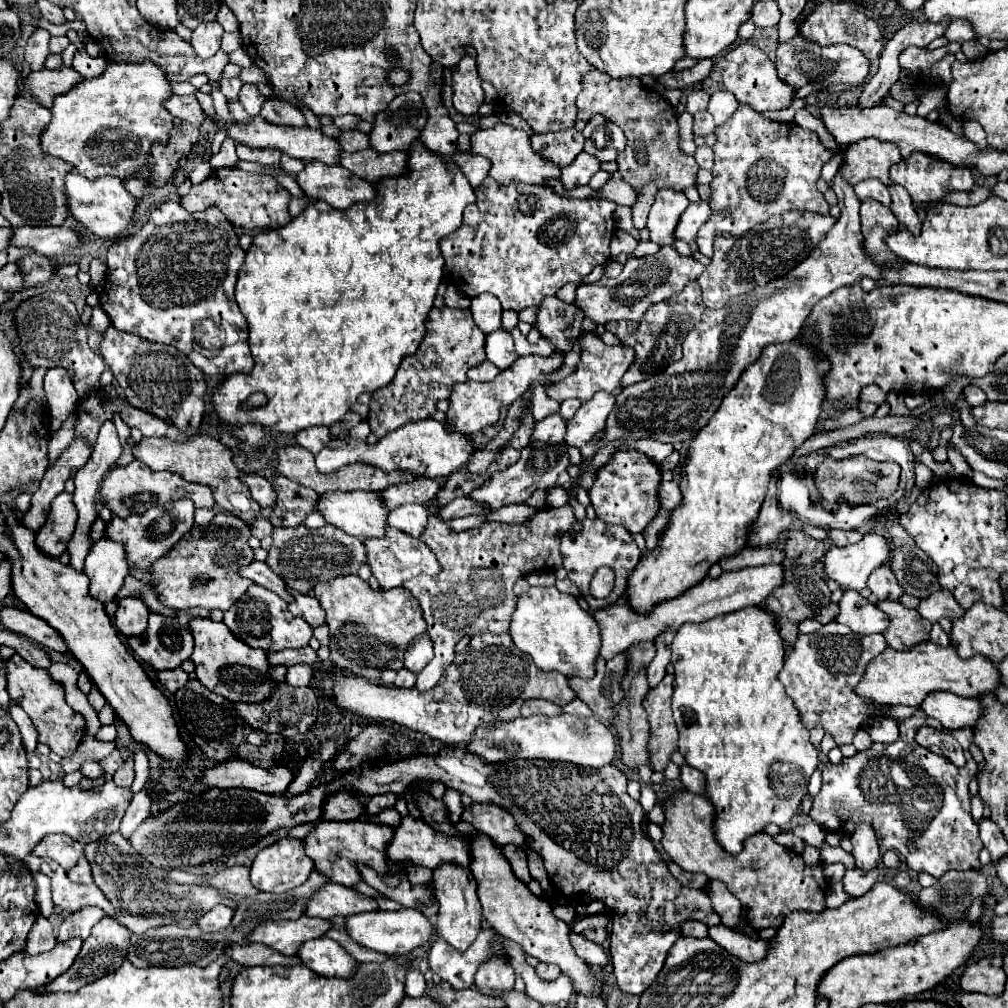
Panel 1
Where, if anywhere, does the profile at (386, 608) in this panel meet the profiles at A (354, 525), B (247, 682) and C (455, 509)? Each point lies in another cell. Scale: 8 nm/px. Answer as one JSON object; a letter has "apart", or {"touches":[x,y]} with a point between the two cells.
{"A":"apart","B":"apart","C":"apart"}

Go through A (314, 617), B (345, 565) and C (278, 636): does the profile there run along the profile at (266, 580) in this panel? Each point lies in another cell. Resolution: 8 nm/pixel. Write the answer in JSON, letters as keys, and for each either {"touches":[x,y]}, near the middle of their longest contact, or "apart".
{"A":{"touches":[290,595]},"B":{"touches":[277,574]},"C":{"touches":[271,591]}}

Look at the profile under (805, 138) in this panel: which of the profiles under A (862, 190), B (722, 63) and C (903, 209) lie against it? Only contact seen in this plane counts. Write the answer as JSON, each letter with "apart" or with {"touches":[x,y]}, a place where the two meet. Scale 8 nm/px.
{"A":"apart","B":{"touches":[750,106]},"C":"apart"}

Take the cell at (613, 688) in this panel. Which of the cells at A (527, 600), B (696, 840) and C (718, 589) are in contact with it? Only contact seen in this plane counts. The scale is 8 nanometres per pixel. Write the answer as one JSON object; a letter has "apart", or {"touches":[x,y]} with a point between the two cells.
{"A":{"touches":[586,678]},"B":"apart","C":{"touches":[612,657]}}

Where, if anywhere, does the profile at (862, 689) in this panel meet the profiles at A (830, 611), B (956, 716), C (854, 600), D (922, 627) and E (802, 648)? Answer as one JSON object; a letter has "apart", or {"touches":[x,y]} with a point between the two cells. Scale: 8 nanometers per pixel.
{"A":"apart","B":{"touches":[948,691]},"C":"apart","D":{"touches":[907,648]},"E":{"touches":[861,678]}}

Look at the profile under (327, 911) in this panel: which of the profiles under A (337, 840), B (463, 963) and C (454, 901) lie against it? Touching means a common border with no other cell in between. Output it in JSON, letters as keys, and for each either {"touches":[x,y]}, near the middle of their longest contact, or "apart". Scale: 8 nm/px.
{"A":{"touches":[337,883]},"B":"apart","C":"apart"}

